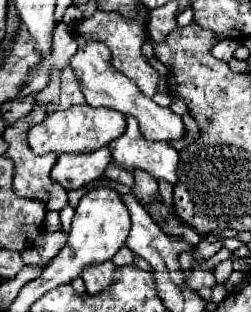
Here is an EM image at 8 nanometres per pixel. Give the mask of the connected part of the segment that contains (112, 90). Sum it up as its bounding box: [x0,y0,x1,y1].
[71,43,185,143]

